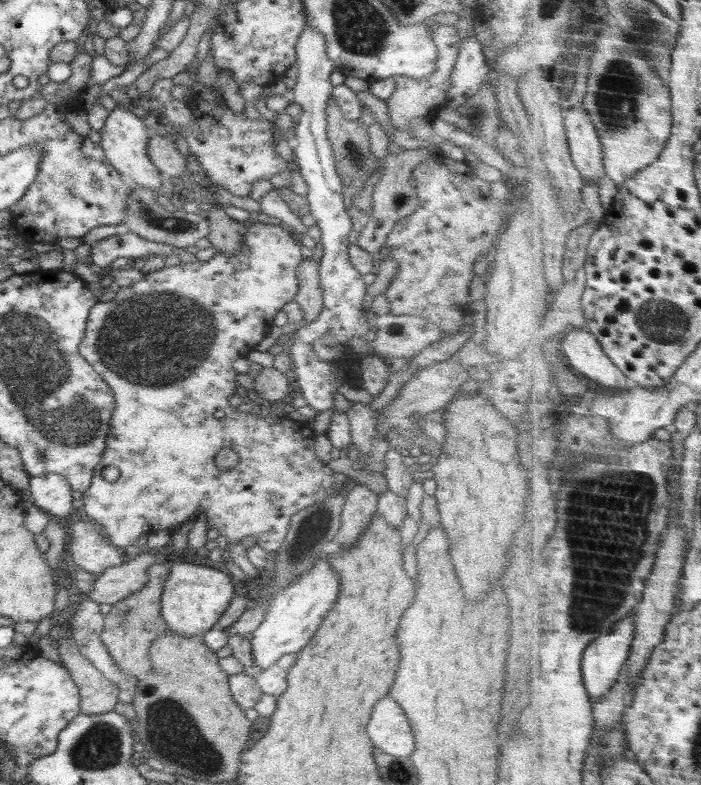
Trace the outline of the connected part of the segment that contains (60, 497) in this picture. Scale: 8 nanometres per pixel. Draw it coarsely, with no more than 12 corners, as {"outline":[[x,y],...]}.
{"outline":[[56,473],[29,478],[34,504],[52,519],[77,514],[68,481]]}

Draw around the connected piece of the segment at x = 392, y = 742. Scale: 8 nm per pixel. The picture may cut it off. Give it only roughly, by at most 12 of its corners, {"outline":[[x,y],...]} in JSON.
{"outline":[[393,698],[376,702],[374,746],[392,756],[415,751],[410,721]]}

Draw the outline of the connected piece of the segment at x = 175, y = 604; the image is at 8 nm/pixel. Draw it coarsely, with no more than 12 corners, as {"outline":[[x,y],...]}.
{"outline":[[187,562],[168,569],[161,615],[182,636],[216,627],[232,576]]}

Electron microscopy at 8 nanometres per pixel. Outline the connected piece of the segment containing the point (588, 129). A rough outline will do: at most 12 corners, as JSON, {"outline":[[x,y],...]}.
{"outline":[[584,102],[566,111],[574,162],[586,183],[606,176],[605,148]]}

